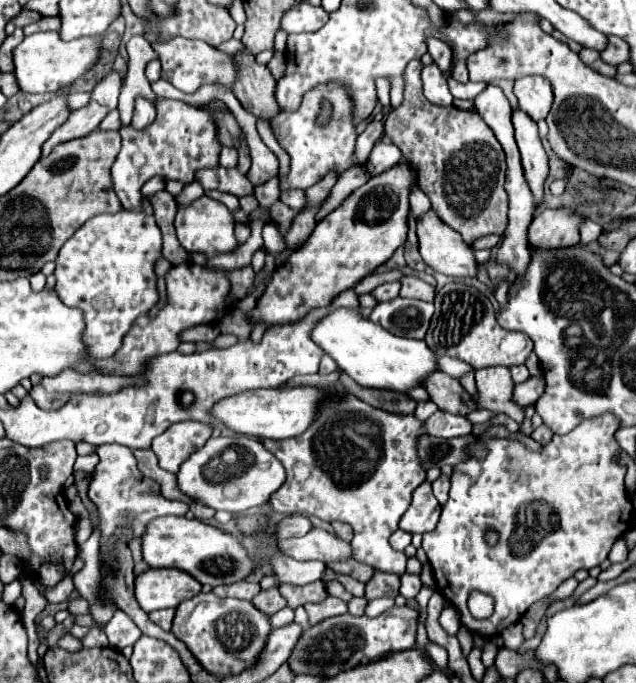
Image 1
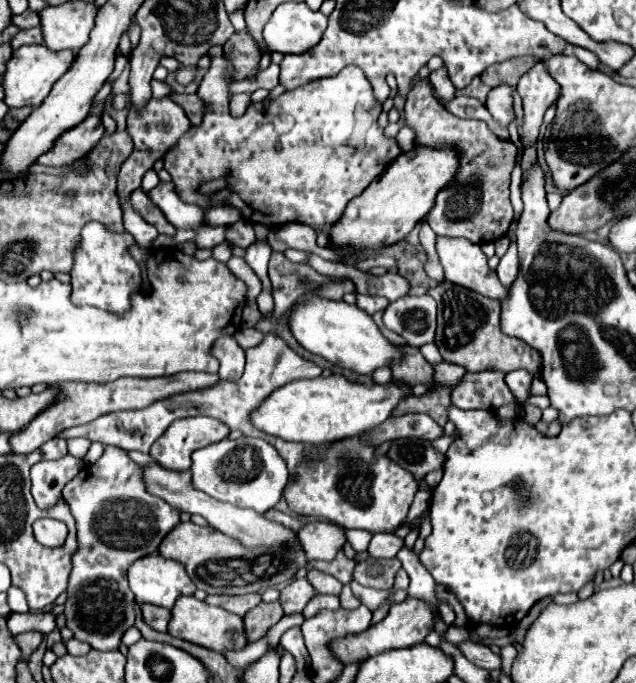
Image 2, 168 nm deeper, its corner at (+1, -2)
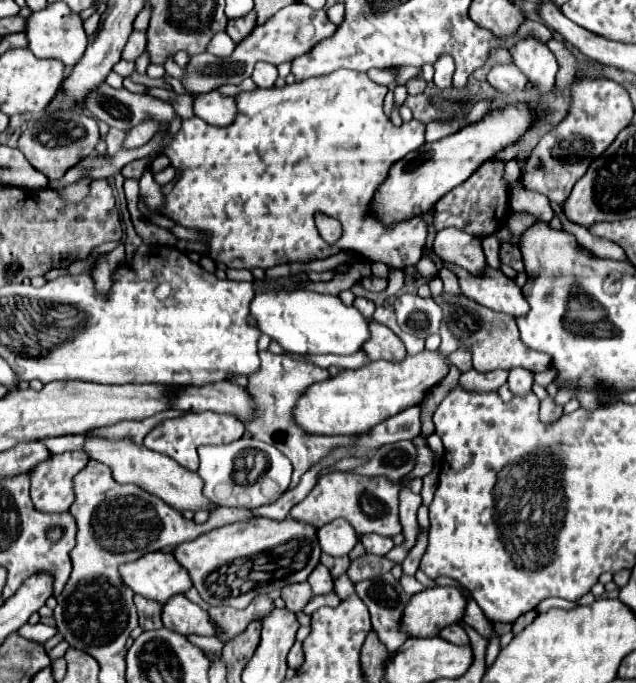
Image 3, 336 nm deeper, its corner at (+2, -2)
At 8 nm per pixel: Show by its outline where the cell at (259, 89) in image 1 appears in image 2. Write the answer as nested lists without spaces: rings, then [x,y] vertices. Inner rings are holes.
[[[246,29],[242,33],[234,33],[224,43],[224,57],[228,57],[228,61],[232,61],[238,81],[254,77],[258,73],[258,63],[260,63],[262,51],[256,47],[258,45],[254,43],[254,39],[248,35]]]

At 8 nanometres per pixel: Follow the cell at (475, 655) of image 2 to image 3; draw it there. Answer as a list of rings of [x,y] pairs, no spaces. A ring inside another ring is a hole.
[[[457,623],[455,625],[449,625],[449,627],[443,627],[439,631],[439,637],[443,637],[445,641],[451,641],[455,645],[467,645],[469,643],[469,637],[467,637],[465,629],[461,625],[457,625]]]

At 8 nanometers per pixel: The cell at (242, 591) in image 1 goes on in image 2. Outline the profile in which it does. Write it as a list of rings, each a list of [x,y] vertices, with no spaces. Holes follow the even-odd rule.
[[[260,593],[234,595],[234,597],[228,597],[228,595],[208,595],[206,597],[206,603],[224,607],[226,611],[232,611],[232,613],[238,613],[238,615],[244,615],[246,611],[250,611],[252,607],[256,607],[260,601],[262,601]]]

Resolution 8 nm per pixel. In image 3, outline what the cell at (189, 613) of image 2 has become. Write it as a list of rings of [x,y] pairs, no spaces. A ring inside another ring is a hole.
[[[175,595],[163,605],[161,613],[163,625],[175,629],[181,635],[215,635],[215,625],[211,623],[207,611],[189,601],[185,595]]]

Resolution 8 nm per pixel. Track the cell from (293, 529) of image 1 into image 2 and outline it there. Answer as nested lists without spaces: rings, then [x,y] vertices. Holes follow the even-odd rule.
[[[314,521],[312,525],[304,525],[304,529],[298,531],[298,539],[302,547],[310,547],[312,559],[326,559],[326,561],[334,559],[336,551],[346,541],[342,529],[326,521]]]

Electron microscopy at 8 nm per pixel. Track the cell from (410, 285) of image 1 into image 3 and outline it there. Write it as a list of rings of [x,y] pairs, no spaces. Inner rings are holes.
[[[367,277],[367,279],[361,279],[361,285],[363,285],[367,291],[383,291],[383,289],[387,287],[387,279]]]

